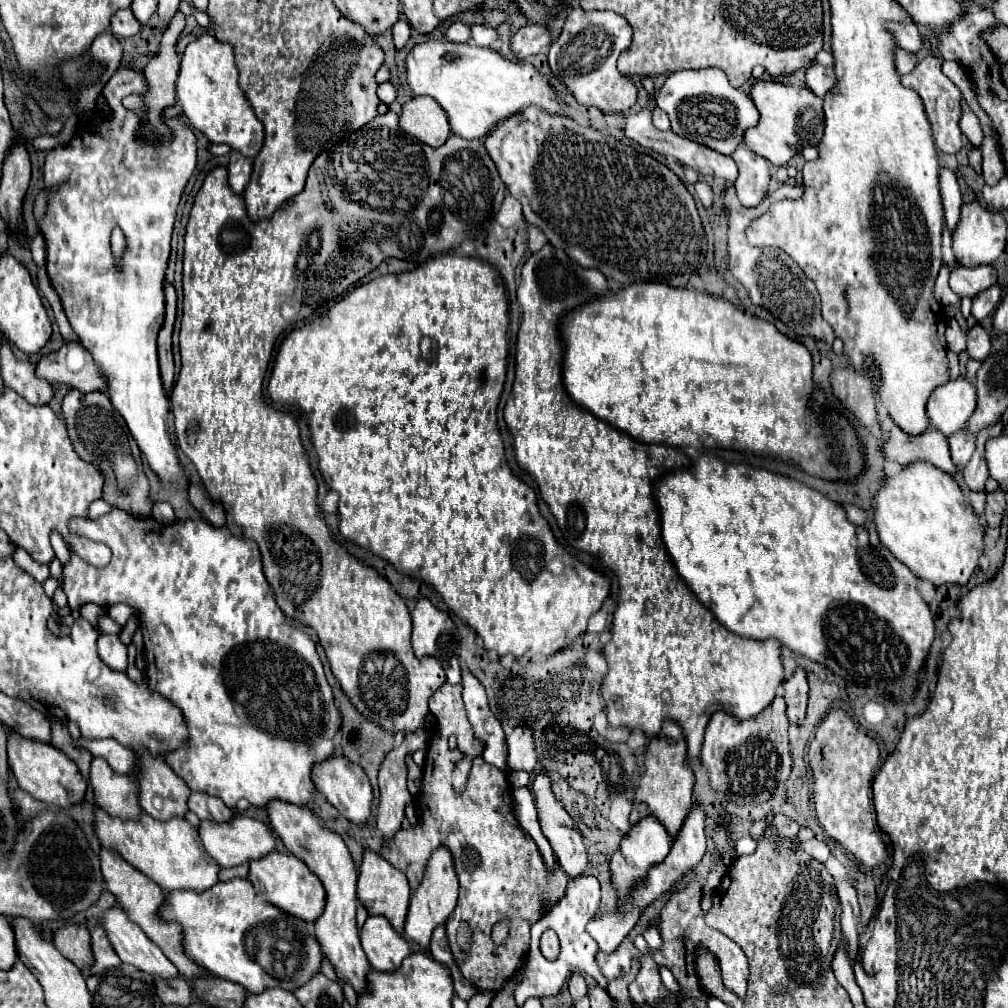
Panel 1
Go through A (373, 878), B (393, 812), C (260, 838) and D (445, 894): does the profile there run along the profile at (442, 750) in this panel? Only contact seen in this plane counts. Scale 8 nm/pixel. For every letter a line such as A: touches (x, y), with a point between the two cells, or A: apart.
A: touches (397, 869)
B: touches (392, 837)
C: apart
D: touches (454, 872)

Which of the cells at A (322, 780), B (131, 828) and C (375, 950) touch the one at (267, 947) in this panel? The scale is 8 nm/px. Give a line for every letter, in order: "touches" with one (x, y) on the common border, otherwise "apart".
A: apart
B: touches (192, 891)
C: apart

